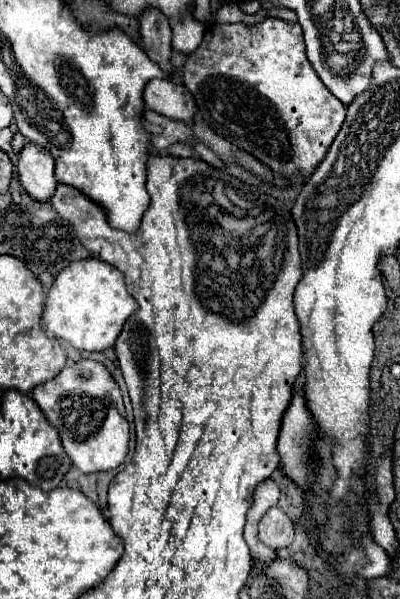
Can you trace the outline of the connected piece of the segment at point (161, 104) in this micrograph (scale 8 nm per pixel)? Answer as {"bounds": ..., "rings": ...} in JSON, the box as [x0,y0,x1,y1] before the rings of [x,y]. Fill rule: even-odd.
{"bounds":[144,80,196,122],"rings":[[[150,80],[144,88],[144,104],[146,108],[172,120],[190,122],[196,114],[194,98],[184,84],[174,80]]]}

